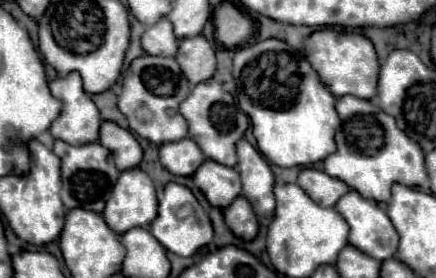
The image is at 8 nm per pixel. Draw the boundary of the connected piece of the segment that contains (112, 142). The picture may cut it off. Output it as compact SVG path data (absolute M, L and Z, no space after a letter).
M115 122L101 124L99 142L113 154L113 160L121 172L137 168L143 158L143 150L139 142L133 138L133 134Z

